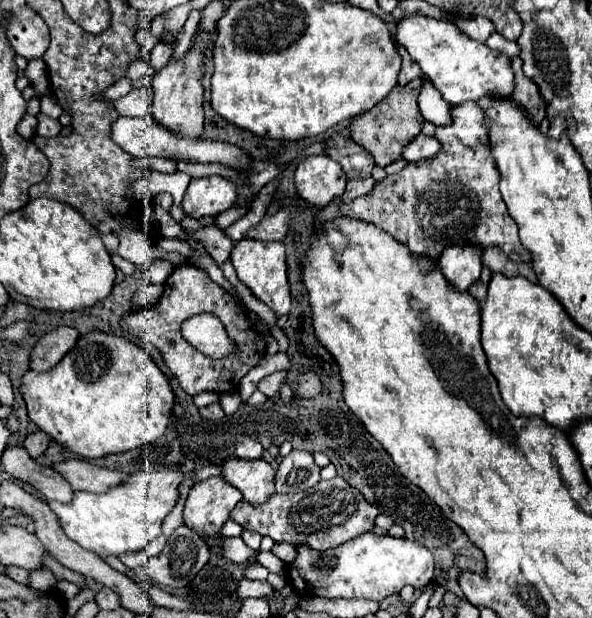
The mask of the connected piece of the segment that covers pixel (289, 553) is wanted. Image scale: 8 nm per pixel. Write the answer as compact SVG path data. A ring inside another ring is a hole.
M275 543L275 547L271 549L279 559L283 559L285 563L291 563L291 561L295 561L295 557L297 557L297 547L293 547L293 545L289 545L289 543Z

